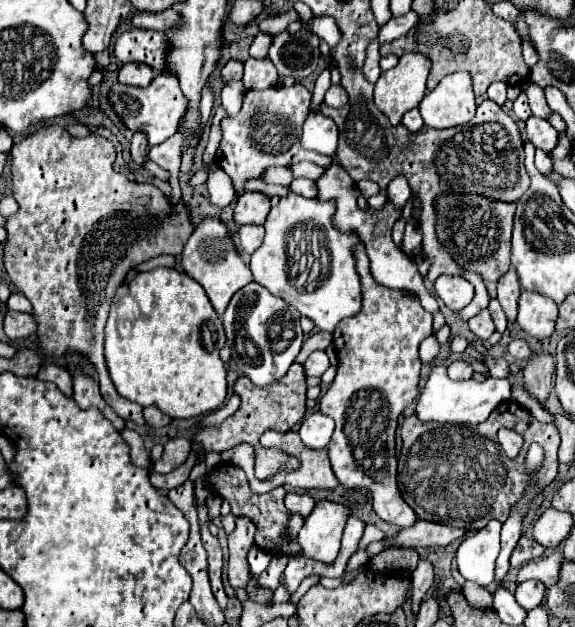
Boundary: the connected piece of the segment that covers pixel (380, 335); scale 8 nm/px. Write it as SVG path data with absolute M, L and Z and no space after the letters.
M362 244L354 246L354 260L360 276L362 286L362 310L346 320L340 320L334 330L334 348L338 352L340 364L336 378L328 392L320 398L320 412L334 418L336 430L328 444L332 470L338 478L338 482L344 488L366 488L372 494L372 506L374 512L390 524L396 524L400 528L408 528L416 524L416 514L402 496L398 496L398 484L396 484L396 454L394 454L394 432L398 424L398 416L406 406L414 402L418 396L418 374L422 368L422 362L418 358L418 344L432 334L432 314L426 312L420 306L420 300L414 296L404 296L400 290L388 290L380 284L374 284L374 278L370 276L370 262L366 256L366 250Z

